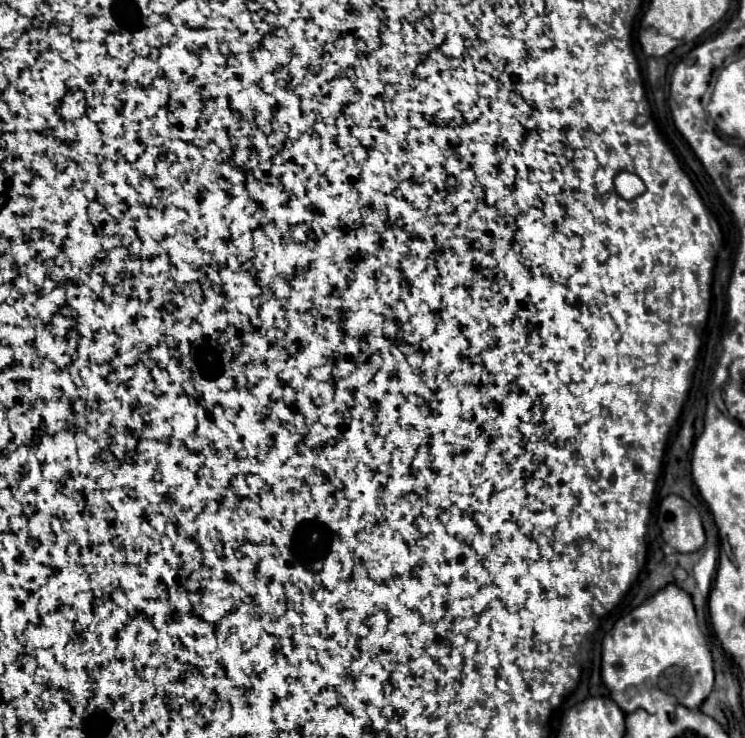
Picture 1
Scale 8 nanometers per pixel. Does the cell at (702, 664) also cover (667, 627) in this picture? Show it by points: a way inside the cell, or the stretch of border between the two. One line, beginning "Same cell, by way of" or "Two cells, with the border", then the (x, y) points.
Same cell, by way of (691, 642)

